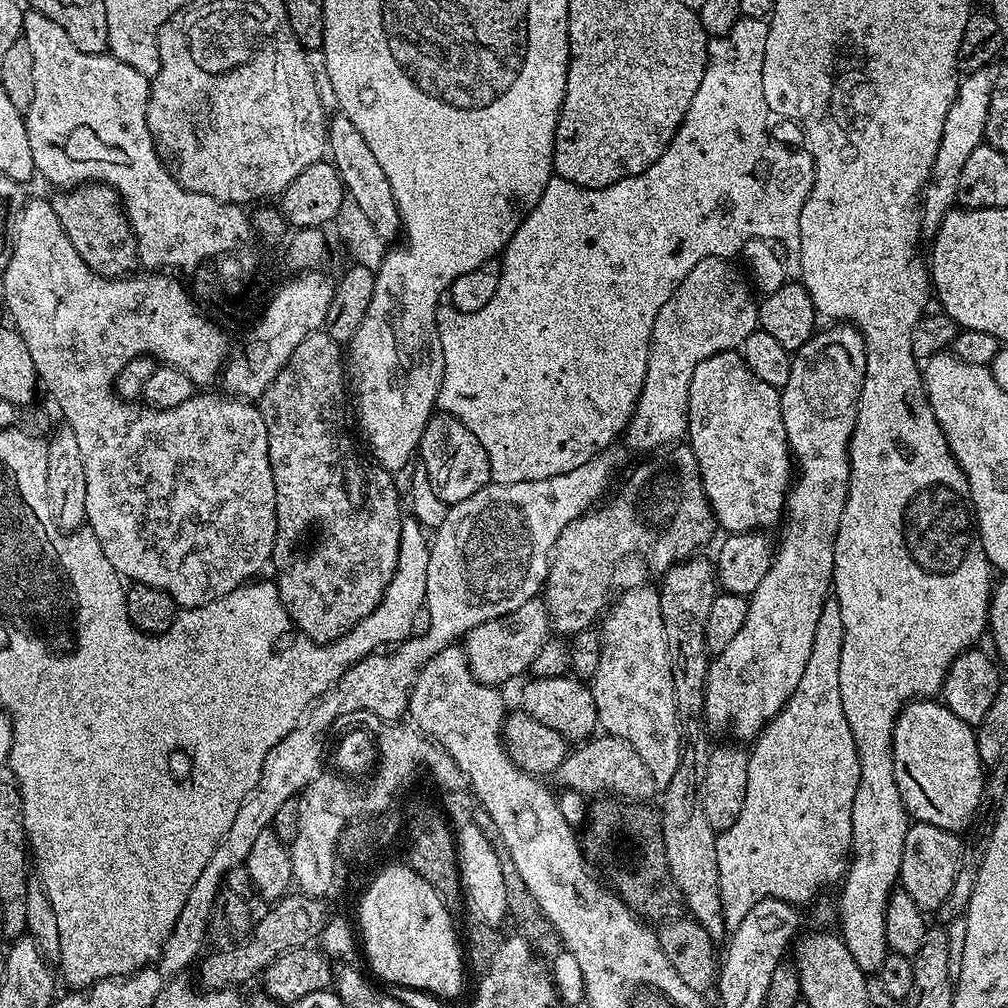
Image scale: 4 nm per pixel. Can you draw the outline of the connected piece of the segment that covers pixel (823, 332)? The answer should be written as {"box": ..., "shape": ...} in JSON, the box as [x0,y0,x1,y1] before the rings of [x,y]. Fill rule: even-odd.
{"box":[704,322,866,741],"shape":[[[836,322],[832,328],[821,327],[804,345],[792,353],[792,365],[790,366],[790,378],[786,386],[780,389],[780,405],[782,406],[782,422],[786,426],[786,438],[788,439],[788,449],[792,452],[794,461],[794,479],[788,490],[786,501],[786,519],[783,521],[784,538],[774,552],[774,559],[768,568],[766,578],[758,582],[752,595],[747,597],[748,609],[746,610],[746,620],[742,622],[742,630],[738,630],[738,635],[732,639],[726,650],[715,653],[714,659],[708,666],[708,677],[706,678],[706,694],[704,695],[704,718],[713,733],[729,732],[737,741],[755,741],[756,737],[763,732],[770,721],[778,715],[784,708],[784,703],[794,694],[798,682],[802,682],[802,673],[806,670],[806,662],[810,662],[810,654],[814,646],[814,630],[818,630],[818,618],[824,609],[824,602],[830,592],[832,583],[832,563],[834,562],[834,546],[836,545],[836,535],[838,526],[842,522],[842,510],[846,506],[848,497],[848,483],[850,482],[850,468],[848,466],[848,443],[854,430],[856,421],[856,411],[858,410],[858,398],[862,390],[862,382],[866,374],[866,350],[864,349],[864,339],[862,334],[853,324],[847,322]]]}

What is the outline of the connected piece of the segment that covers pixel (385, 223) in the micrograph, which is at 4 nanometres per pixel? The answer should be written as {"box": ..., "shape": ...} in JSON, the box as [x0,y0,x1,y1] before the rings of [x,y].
{"box":[326,114,402,241],"shape":[[[342,114],[333,115],[327,121],[326,127],[328,130],[327,155],[342,178],[345,193],[358,202],[359,208],[367,215],[367,220],[371,221],[371,225],[378,230],[378,234],[384,241],[395,241],[402,232],[400,215],[396,209],[394,194],[390,190],[390,182],[386,182],[386,174],[382,171],[382,166],[378,166],[378,161],[374,159],[370,146],[366,146],[354,122],[350,122],[350,118]]]}

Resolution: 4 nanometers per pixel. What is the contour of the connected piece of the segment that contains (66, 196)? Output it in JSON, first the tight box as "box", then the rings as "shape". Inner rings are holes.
{"box":[50,182,140,277],"shape":[[[99,182],[77,184],[74,188],[60,190],[55,194],[57,196],[51,197],[50,200],[54,214],[58,214],[58,222],[62,222],[62,230],[66,230],[66,238],[70,238],[70,246],[78,250],[82,262],[86,262],[90,270],[94,270],[99,276],[113,277],[131,273],[135,269],[132,267],[137,267],[140,255],[136,245],[136,236],[132,232],[127,214],[124,213],[120,195],[109,184]]]}

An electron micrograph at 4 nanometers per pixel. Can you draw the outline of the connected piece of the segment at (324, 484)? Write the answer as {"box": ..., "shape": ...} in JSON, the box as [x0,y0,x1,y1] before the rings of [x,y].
{"box":[258,330,402,644],"shape":[[[321,330],[302,338],[298,350],[290,354],[286,366],[278,370],[274,382],[266,386],[258,401],[266,422],[268,457],[274,474],[277,545],[298,543],[308,528],[320,535],[320,544],[314,545],[305,556],[290,561],[278,579],[280,601],[288,616],[316,644],[329,644],[342,638],[382,602],[386,586],[390,586],[396,573],[400,549],[402,513],[397,477],[356,453],[344,425],[344,388],[346,392],[346,356],[342,345]]]}

